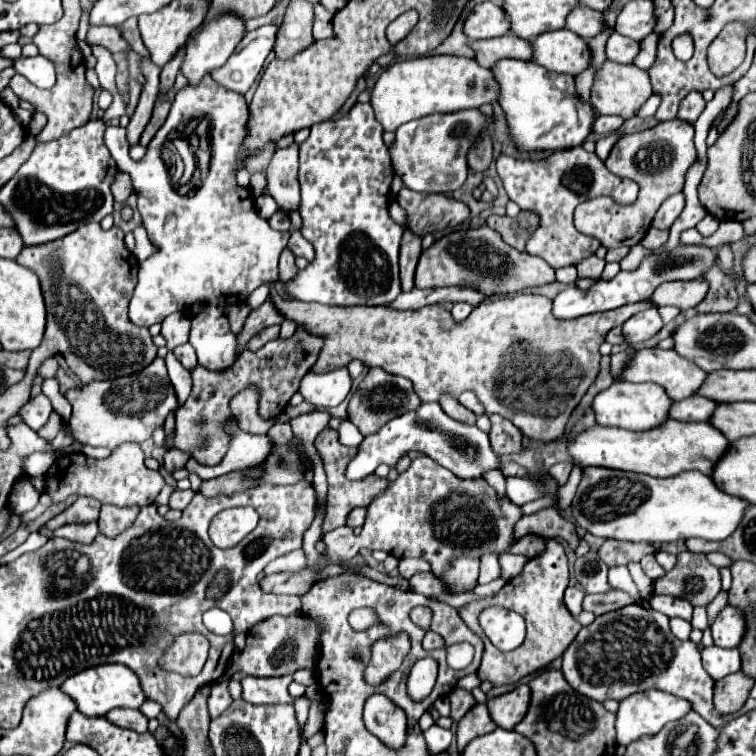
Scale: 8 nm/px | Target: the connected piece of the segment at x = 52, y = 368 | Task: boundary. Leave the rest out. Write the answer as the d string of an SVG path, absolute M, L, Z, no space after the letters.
M48 358L40 368L38 368L38 376L42 378L54 378L58 372L58 360L56 358Z

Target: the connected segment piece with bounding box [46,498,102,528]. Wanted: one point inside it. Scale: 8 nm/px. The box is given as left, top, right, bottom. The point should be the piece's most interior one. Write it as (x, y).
(84, 510)

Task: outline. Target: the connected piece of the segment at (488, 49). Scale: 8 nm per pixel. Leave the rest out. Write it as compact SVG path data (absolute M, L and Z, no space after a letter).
M508 34L502 38L490 38L490 40L472 40L470 46L476 52L476 62L484 68L492 68L502 58L530 60L534 54L530 40L516 38L516 34Z

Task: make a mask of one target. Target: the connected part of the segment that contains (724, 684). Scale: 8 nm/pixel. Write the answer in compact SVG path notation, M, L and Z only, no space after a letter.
M744 672L728 674L728 678L722 678L716 682L714 688L714 706L720 714L734 714L744 706L748 700L748 694L752 690L754 678L748 678Z

